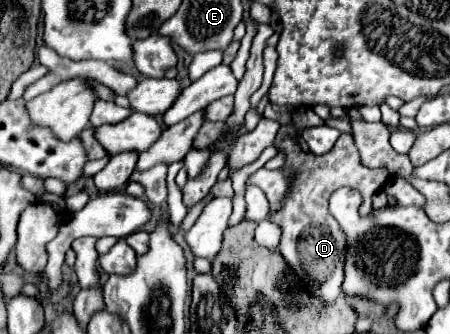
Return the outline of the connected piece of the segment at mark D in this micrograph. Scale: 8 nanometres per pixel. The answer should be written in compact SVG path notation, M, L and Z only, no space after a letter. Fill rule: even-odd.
M298 109L292 119L294 119L294 129L280 129L274 145L286 153L286 167L288 163L296 163L296 167L300 167L300 183L296 183L292 199L284 203L284 211L280 211L280 215L268 215L268 219L282 227L282 239L278 245L280 255L286 259L286 263L290 263L294 273L310 285L312 293L320 297L324 305L328 305L342 293L344 263L348 251L346 235L342 233L338 221L328 213L328 199L340 187L354 187L362 193L360 215L370 217L374 211L372 195L386 187L386 183L390 181L390 171L386 167L380 169L364 167L360 163L360 153L350 133L342 133L336 147L326 155L318 157L312 153L304 153L296 143L298 133L304 127L322 125L324 121L312 109ZM300 269L304 269L304 273Z

